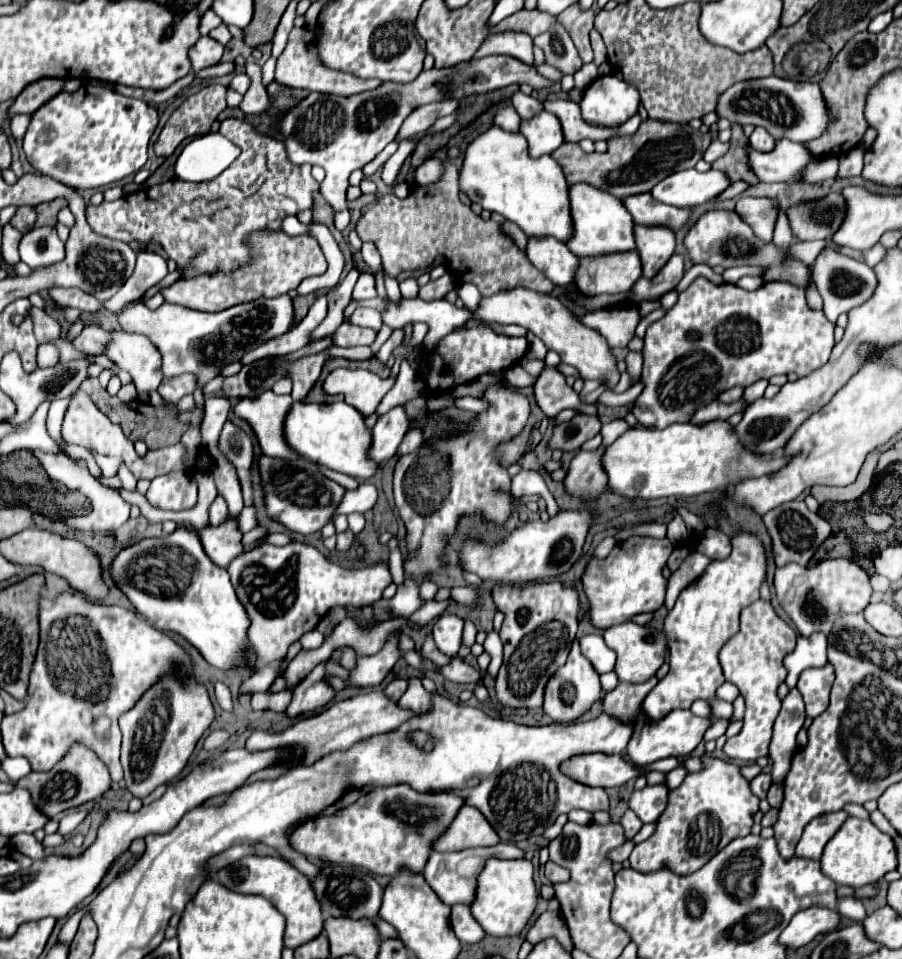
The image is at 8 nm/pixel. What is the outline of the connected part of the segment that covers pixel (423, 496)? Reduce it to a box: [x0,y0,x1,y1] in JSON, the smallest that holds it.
[394,384,530,576]

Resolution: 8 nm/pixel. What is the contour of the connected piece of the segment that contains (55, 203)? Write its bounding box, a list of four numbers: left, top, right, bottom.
[36,198,68,226]

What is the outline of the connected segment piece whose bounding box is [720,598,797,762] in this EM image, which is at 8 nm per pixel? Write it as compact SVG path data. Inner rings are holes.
M758 600L742 610L740 616L740 630L722 646L720 650L720 664L724 670L726 680L738 686L740 694L746 702L744 712L744 728L738 736L728 738L724 752L730 758L738 758L744 762L754 762L762 756L769 755L774 720L780 710L778 687L786 679L786 668L783 666L784 656L793 652L796 646L796 630L788 626L772 608L770 602Z

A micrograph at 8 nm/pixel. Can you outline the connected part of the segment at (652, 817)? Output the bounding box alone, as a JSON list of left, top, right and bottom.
[628,786,668,822]

